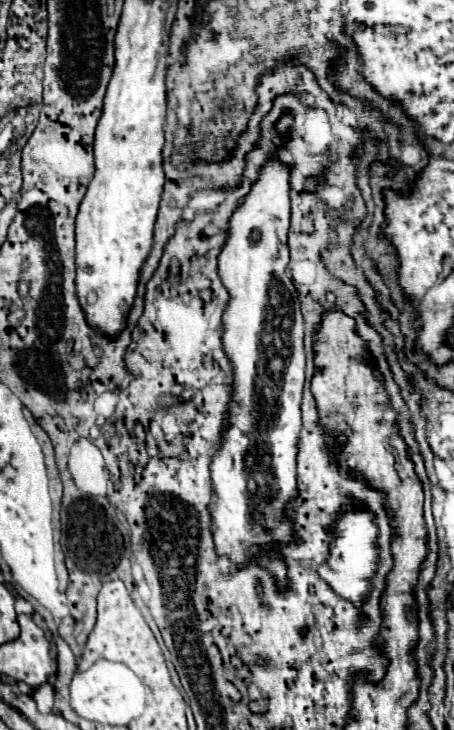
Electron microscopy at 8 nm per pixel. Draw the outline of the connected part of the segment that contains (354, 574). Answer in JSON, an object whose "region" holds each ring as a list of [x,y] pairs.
{"region":[[[346,508],[336,524],[336,540],[330,548],[330,558],[320,566],[320,576],[336,590],[338,596],[352,600],[356,606],[362,604],[362,600],[368,596],[370,590],[370,578],[376,570],[378,550],[376,550],[376,534],[378,528],[372,522],[372,514],[368,512],[352,512],[352,508]]]}

